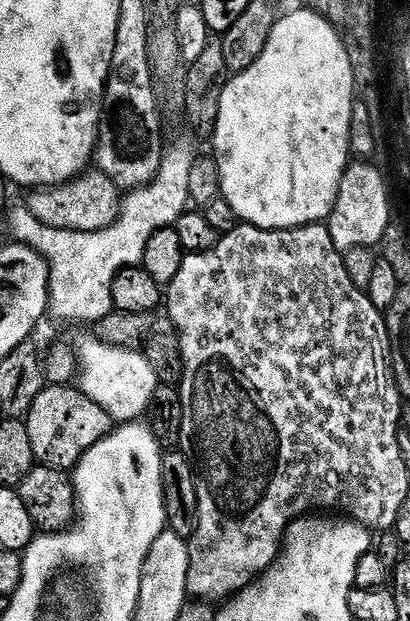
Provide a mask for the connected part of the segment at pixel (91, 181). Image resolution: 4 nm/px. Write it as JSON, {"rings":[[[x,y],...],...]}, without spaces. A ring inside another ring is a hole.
{"rings":[[[82,174],[66,184],[55,184],[28,193],[27,207],[31,214],[49,227],[67,231],[101,231],[118,221],[123,192],[100,174]]]}

